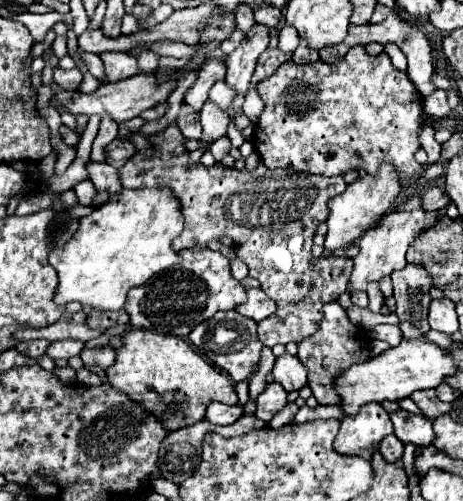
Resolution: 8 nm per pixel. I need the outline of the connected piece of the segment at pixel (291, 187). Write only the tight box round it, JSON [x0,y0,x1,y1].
[118,122,352,347]

